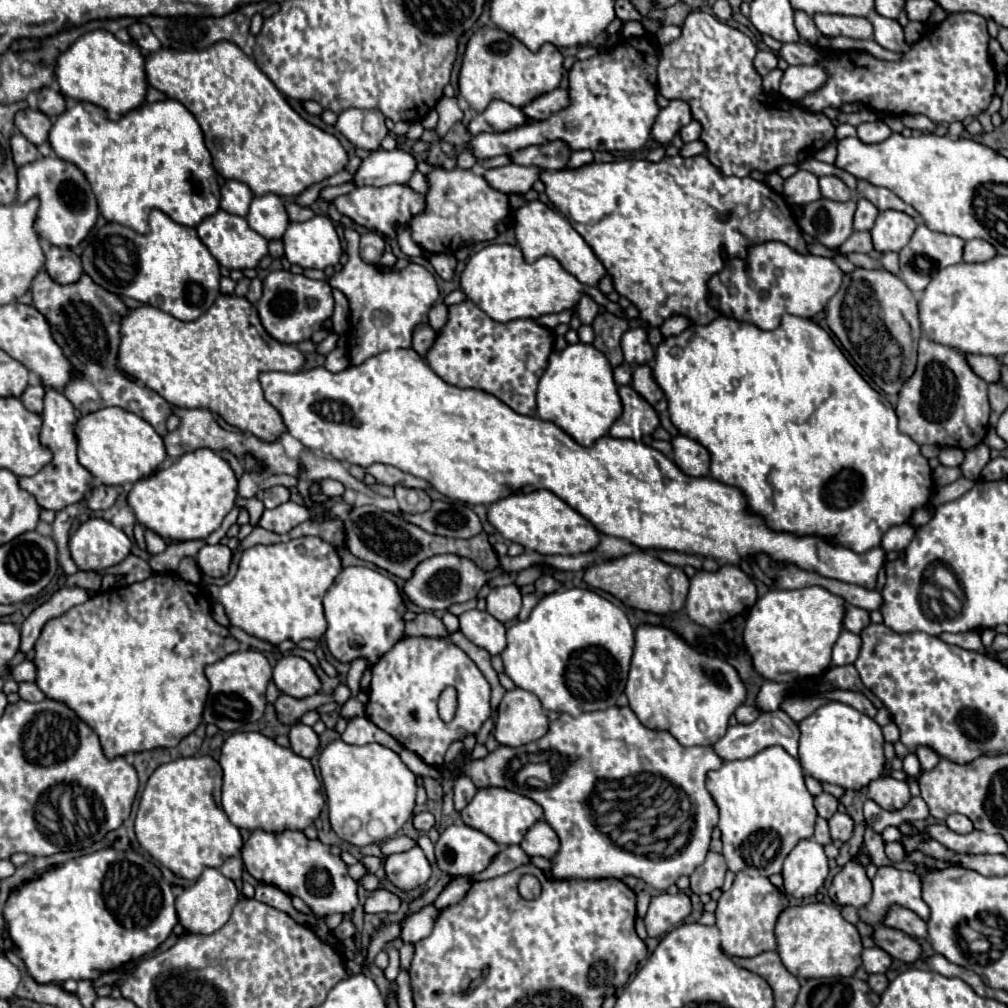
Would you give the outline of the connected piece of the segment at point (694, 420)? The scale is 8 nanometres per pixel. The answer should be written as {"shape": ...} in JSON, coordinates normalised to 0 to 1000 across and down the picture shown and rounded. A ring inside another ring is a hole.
{"shape":[[[778,313],[776,320],[770,328],[754,328],[752,324],[744,320],[734,320],[730,316],[710,314],[702,322],[687,322],[679,326],[675,332],[659,336],[651,346],[651,360],[649,360],[649,376],[657,384],[663,396],[663,410],[667,418],[669,410],[669,424],[685,434],[690,436],[694,441],[698,441],[706,451],[704,469],[706,475],[730,483],[738,489],[742,507],[756,513],[758,519],[772,529],[786,529],[792,533],[798,531],[810,531],[819,535],[825,541],[845,545],[849,549],[859,549],[865,543],[873,541],[875,531],[887,523],[895,521],[903,515],[903,511],[917,503],[925,491],[925,467],[921,463],[919,453],[915,453],[913,443],[891,426],[891,414],[887,410],[887,404],[871,390],[867,388],[855,372],[843,362],[843,358],[837,354],[837,350],[829,344],[825,334],[808,318],[796,316],[790,313]]]}

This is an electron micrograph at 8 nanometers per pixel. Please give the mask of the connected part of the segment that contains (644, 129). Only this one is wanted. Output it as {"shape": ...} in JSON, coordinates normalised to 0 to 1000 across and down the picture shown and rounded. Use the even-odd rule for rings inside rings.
{"shape":[[[633,37],[633,39],[619,39],[607,49],[603,49],[597,55],[589,55],[579,61],[571,61],[565,68],[565,106],[560,110],[550,112],[542,120],[528,120],[524,124],[512,126],[502,132],[474,132],[464,140],[464,146],[468,148],[468,154],[472,158],[488,158],[492,154],[510,152],[526,144],[538,144],[548,138],[558,138],[565,144],[567,150],[573,148],[587,148],[587,150],[629,150],[635,148],[647,134],[647,124],[653,114],[651,104],[651,45],[647,37]]]}

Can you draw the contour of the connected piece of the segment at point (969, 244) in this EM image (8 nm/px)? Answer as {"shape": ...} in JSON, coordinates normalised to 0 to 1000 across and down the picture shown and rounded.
{"shape":[[[962,237],[956,243],[956,259],[960,261],[982,259],[986,253],[988,253],[988,247],[976,237]]]}

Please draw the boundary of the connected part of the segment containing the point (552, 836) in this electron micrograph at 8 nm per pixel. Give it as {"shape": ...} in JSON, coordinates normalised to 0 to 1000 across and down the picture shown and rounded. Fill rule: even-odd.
{"shape":[[[534,814],[522,824],[516,840],[522,844],[522,848],[536,848],[548,852],[554,846],[556,832],[542,814]]]}

